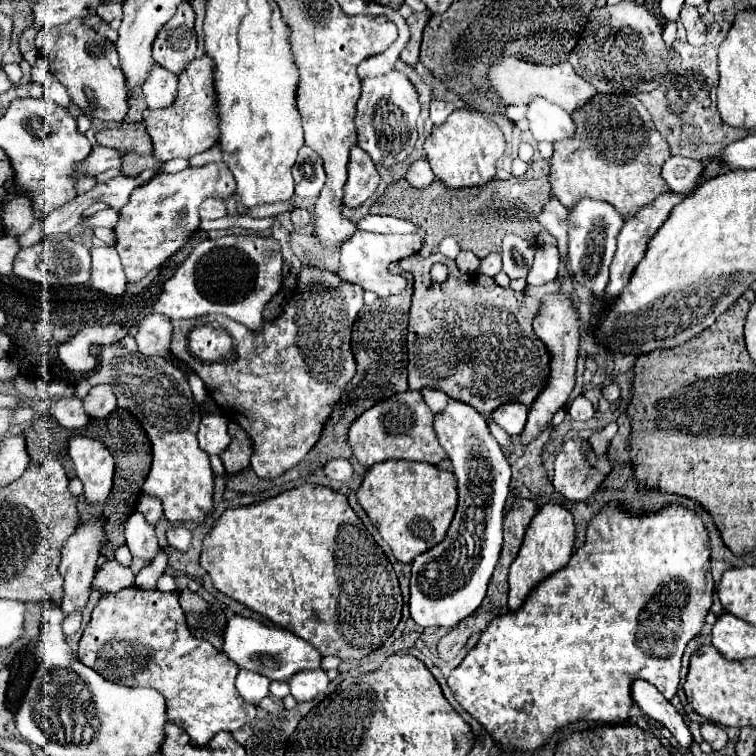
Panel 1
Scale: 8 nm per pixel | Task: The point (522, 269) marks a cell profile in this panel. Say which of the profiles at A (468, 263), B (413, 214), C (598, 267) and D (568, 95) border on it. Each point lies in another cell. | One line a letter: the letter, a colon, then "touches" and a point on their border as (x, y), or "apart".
A: apart
B: touches (514, 234)
C: apart
D: apart

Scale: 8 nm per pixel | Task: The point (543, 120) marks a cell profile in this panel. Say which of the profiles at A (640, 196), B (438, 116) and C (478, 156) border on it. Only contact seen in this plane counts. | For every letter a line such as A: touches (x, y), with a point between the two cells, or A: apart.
A: touches (574, 131)
B: apart
C: apart

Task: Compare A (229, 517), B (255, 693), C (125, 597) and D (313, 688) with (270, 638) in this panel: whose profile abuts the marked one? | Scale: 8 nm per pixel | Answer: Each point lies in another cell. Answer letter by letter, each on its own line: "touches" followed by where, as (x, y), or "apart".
A: touches (300, 637)
B: touches (256, 673)
C: touches (230, 659)
D: touches (303, 670)

